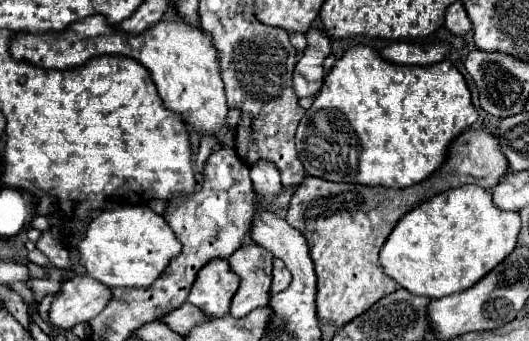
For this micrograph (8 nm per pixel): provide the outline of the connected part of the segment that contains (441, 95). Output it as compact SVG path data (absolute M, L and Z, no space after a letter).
M354 46L354 48L346 50L346 54L336 62L336 66L326 76L326 80L322 84L322 90L318 92L316 100L306 110L306 114L304 114L304 118L302 118L300 126L298 126L298 132L296 132L296 146L298 146L300 162L304 164L304 170L306 170L308 176L330 180L330 182L352 182L352 184L364 184L364 186L406 188L406 186L414 186L414 184L422 182L430 174L434 174L434 170L438 170L444 164L452 140L456 136L460 136L466 128L470 128L476 120L478 120L478 112L470 102L470 90L466 86L466 80L450 60L442 60L442 62L438 62L434 66L398 66L398 64L390 64L390 62L382 60L368 46Z

